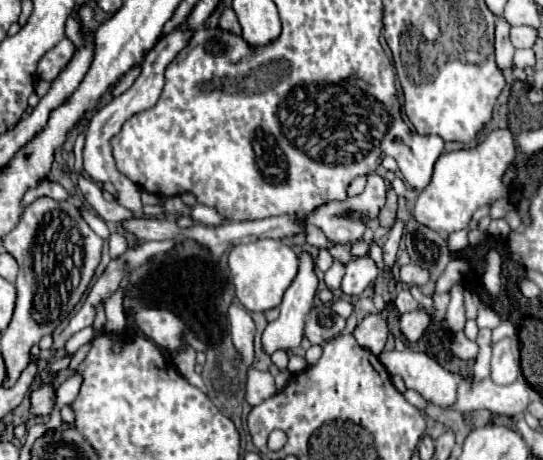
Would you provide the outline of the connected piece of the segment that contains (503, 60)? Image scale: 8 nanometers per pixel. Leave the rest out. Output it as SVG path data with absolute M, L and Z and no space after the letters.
M506 19L496 21L496 65L500 69L510 69L512 67L512 57L514 57L514 47L508 41L508 31L510 25Z

